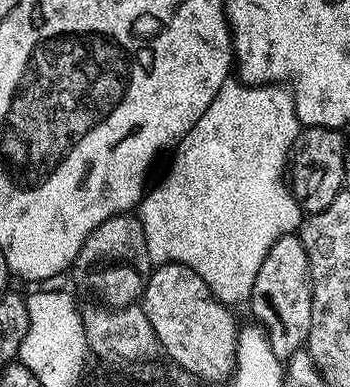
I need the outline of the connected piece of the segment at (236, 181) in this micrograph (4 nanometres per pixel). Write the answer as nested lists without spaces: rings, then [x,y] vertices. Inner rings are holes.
[[[238,79],[224,80],[222,87],[215,91],[213,103],[209,103],[207,110],[199,115],[199,118],[193,122],[190,129],[184,132],[182,137],[178,138],[173,149],[175,158],[171,161],[171,170],[160,179],[159,185],[152,184],[146,190],[143,200],[137,206],[137,216],[145,231],[148,258],[156,266],[184,265],[193,271],[197,271],[197,275],[201,275],[201,279],[205,279],[209,291],[213,291],[215,298],[228,307],[235,307],[238,301],[246,302],[253,291],[257,271],[261,271],[261,263],[265,263],[265,255],[269,255],[269,247],[273,247],[273,243],[277,243],[277,239],[295,233],[305,220],[305,214],[299,209],[288,182],[285,180],[285,170],[289,165],[289,154],[292,152],[300,130],[299,116],[295,110],[295,99],[290,88],[280,87],[275,83],[255,85],[244,84]]]

